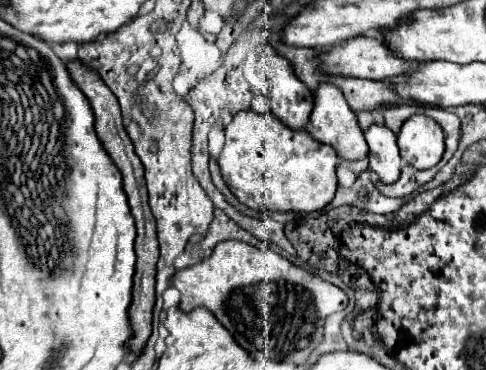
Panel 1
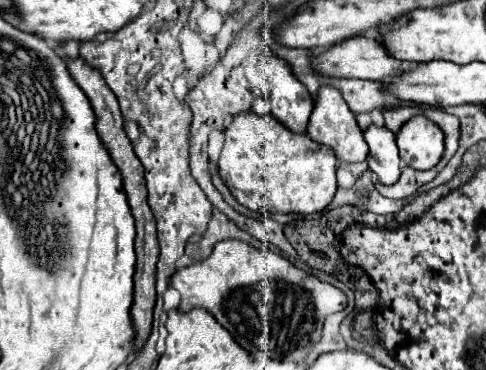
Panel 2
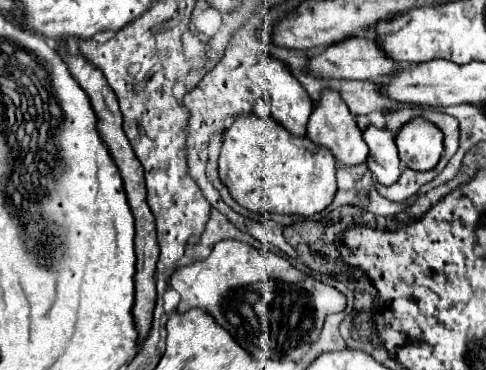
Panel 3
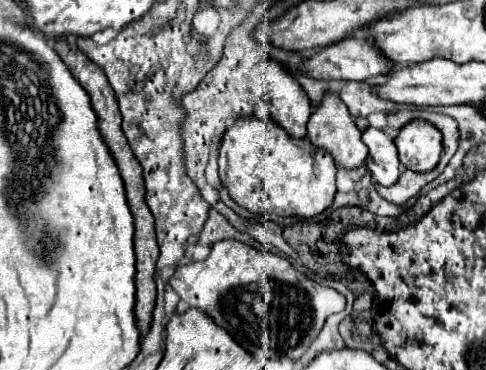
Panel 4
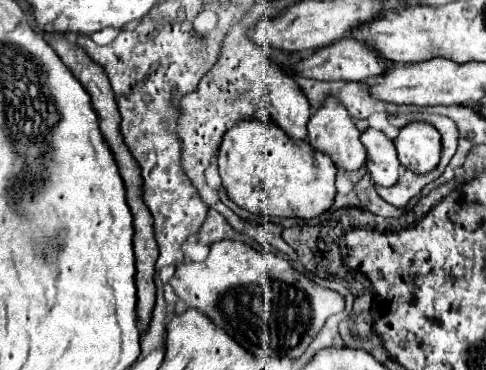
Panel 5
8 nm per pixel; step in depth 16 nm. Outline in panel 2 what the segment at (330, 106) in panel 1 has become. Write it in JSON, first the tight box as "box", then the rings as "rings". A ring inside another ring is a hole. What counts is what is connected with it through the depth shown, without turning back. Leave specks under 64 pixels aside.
{"box":[308,84,368,162],"rings":[[[326,84],[318,90],[314,110],[312,110],[312,116],[310,116],[310,122],[308,122],[308,134],[318,144],[330,146],[334,150],[334,154],[344,162],[360,162],[368,156],[368,144],[362,136],[358,122],[356,122],[356,114],[348,108],[348,104],[342,98],[342,92],[334,86]]]}

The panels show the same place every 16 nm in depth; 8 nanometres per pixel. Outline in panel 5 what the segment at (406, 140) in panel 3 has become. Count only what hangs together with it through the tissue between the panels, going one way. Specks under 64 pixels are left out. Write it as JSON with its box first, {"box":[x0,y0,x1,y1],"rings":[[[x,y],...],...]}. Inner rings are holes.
{"box":[394,122,442,174],"rings":[[[410,122],[394,138],[398,160],[404,168],[424,174],[438,166],[442,154],[442,136],[428,122]]]}

